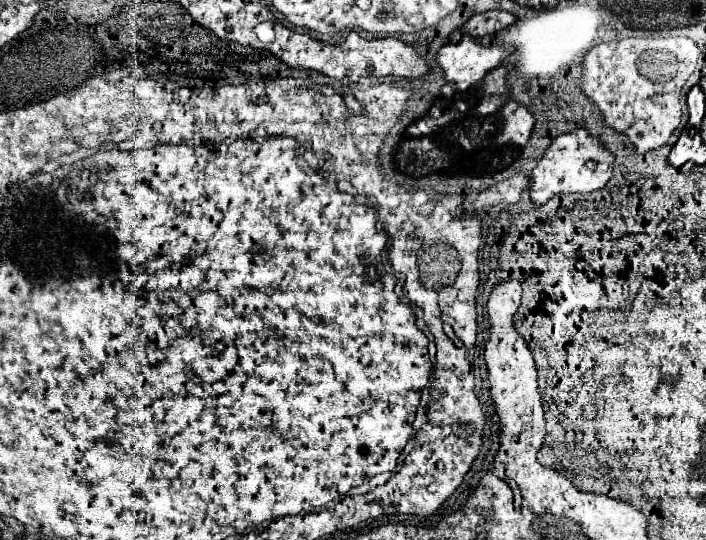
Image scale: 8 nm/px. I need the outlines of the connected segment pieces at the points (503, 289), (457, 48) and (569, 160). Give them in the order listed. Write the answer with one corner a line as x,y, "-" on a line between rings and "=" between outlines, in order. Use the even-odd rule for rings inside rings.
502,282
488,296
490,340
486,344
486,364
490,374
490,396
504,428
504,452
538,452
546,434
544,408
538,394
538,374
526,340
514,328
514,312
520,306
522,288
518,282
=
464,36
458,44
442,46
438,52
438,64
446,74
442,94
454,96
456,92
470,90
490,70
498,68
510,54
512,48
482,46
470,36
=
580,128
576,132
562,134
552,140
550,148
538,162
538,166
532,170
532,186
530,186
530,196
536,206
546,204
554,194
560,192
594,192
606,186
606,182
612,178
612,164
614,164
614,154
604,146
602,140
590,136
586,128

